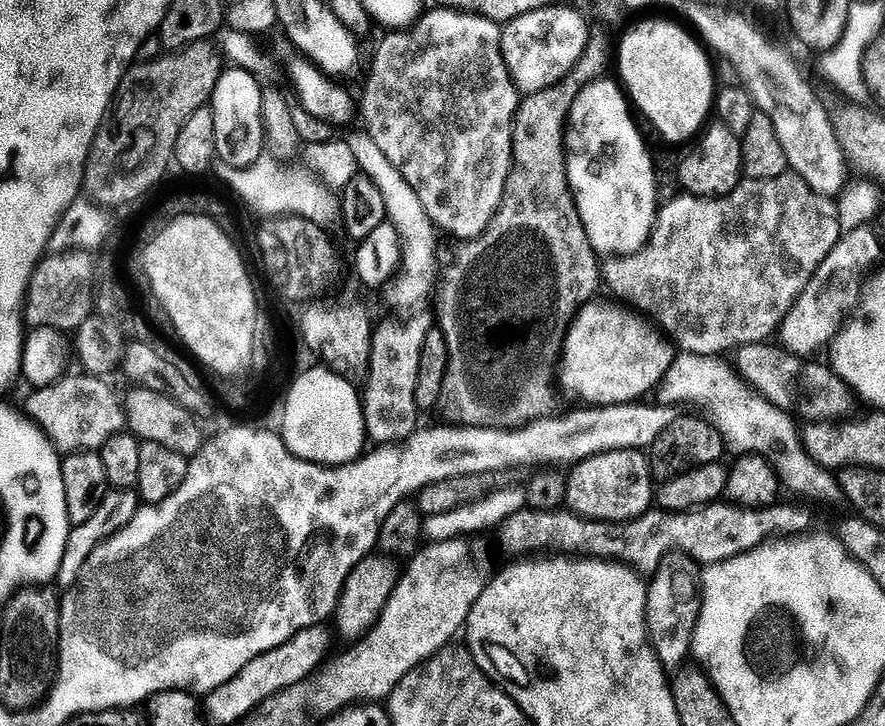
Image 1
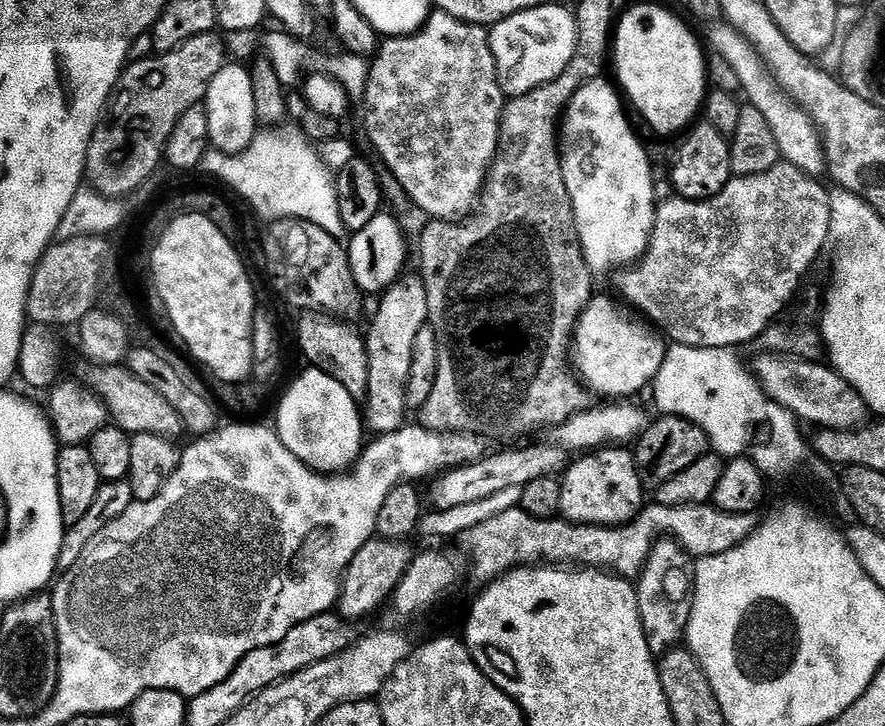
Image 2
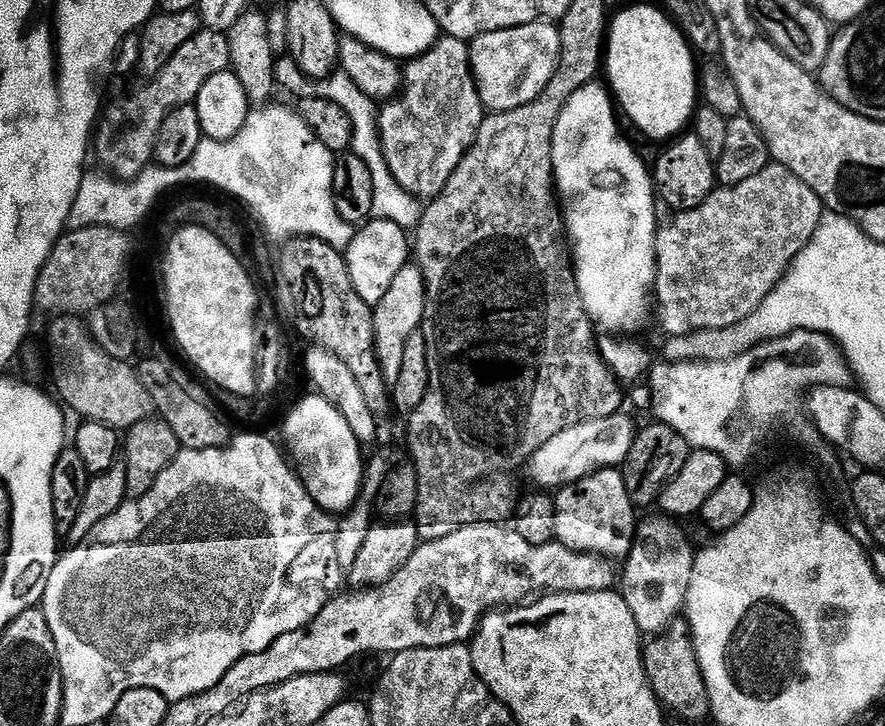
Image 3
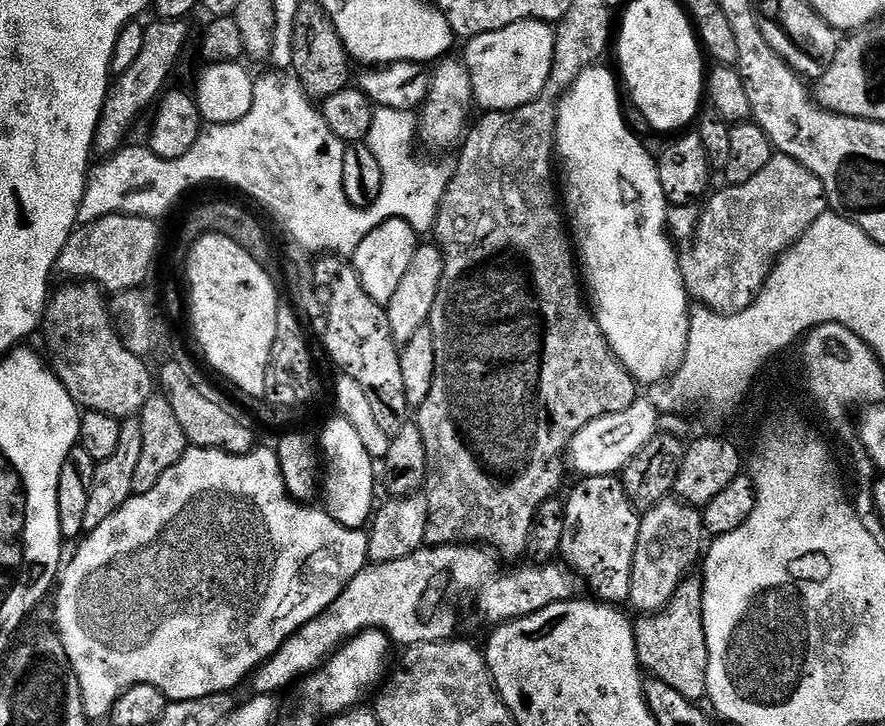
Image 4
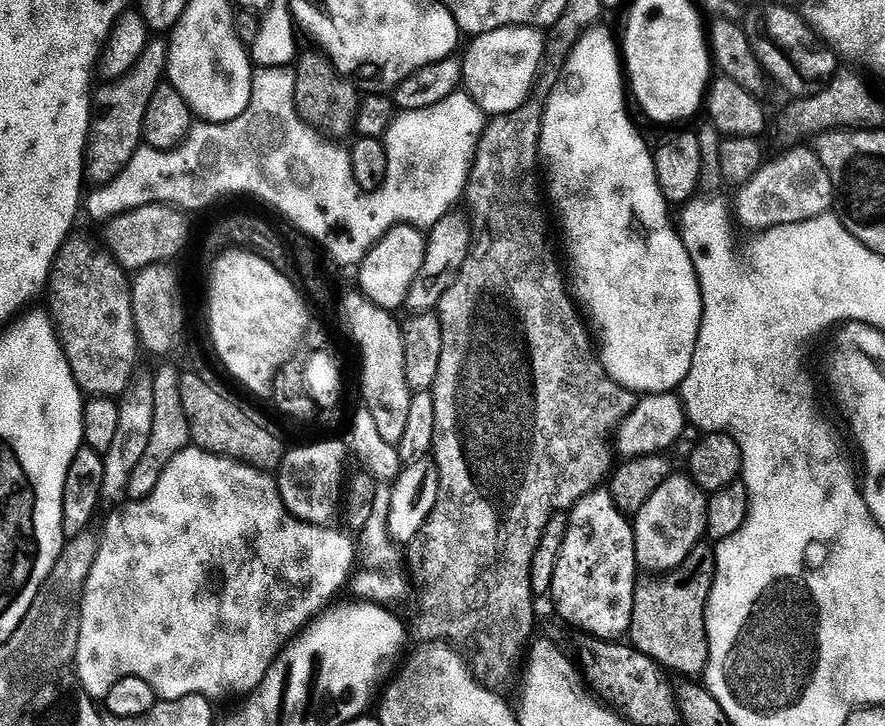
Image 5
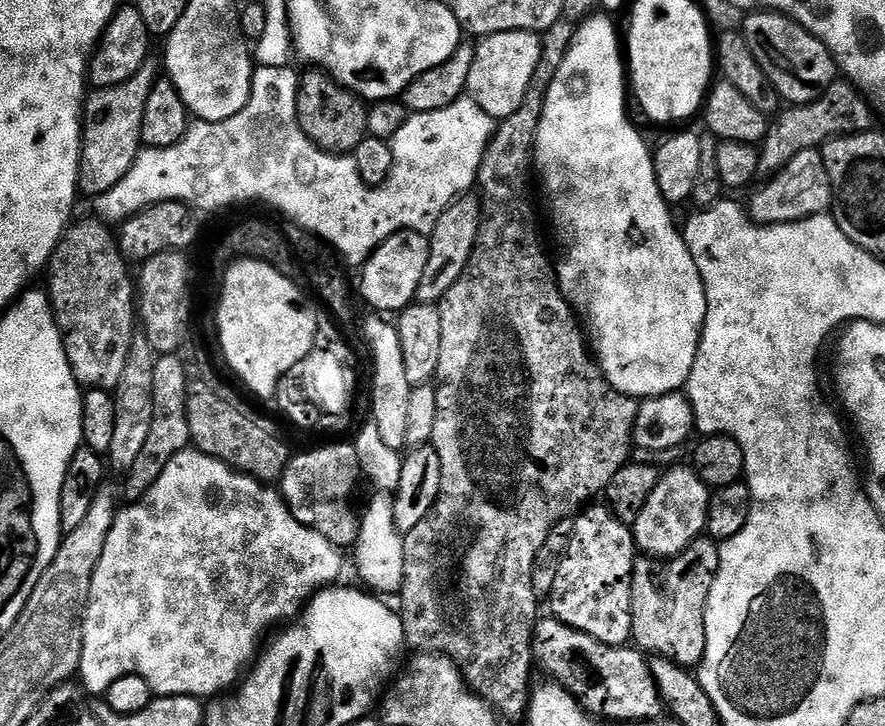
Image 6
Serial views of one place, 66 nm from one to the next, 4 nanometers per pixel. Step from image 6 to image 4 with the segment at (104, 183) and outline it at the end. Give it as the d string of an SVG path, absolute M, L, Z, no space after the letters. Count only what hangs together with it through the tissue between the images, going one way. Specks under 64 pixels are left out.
M156 18L153 19L153 21L152 25L149 23L147 27L145 27L146 43L142 45L142 54L138 54L138 59L135 60L134 66L130 66L130 70L119 73L119 75L115 77L114 83L108 89L108 97L106 98L104 109L100 115L100 121L96 127L96 138L94 141L95 151L97 153L101 152L101 157L109 158L115 156L121 148L125 147L127 140L124 139L131 134L132 127L136 124L136 119L138 119L144 111L147 113L149 109L157 103L161 93L169 87L169 85L167 86L168 79L171 78L172 71L175 70L176 63L180 60L180 51L188 44L189 21L187 19L162 20Z

